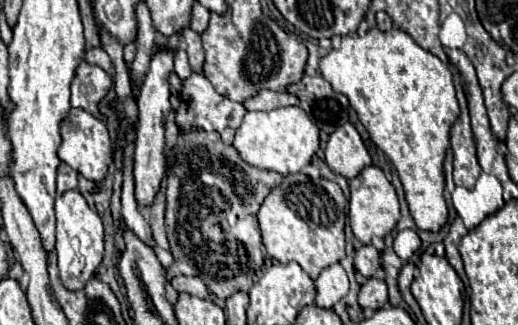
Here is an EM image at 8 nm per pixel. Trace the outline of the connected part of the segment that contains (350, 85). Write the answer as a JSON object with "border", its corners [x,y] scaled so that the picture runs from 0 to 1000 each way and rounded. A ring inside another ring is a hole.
{"border":[[[722,83],[710,89],[703,114],[691,108],[660,114],[656,145],[641,151],[633,169],[618,182],[618,225],[649,286],[672,298],[680,335],[691,348],[695,378],[710,397],[726,452],[753,483],[780,569],[784,618],[807,705],[846,717],[865,680],[853,502],[861,483],[861,458],[869,446],[869,391],[888,354],[869,212],[842,169],[815,151],[788,102],[776,102],[772,89],[753,89],[741,102]]]}

